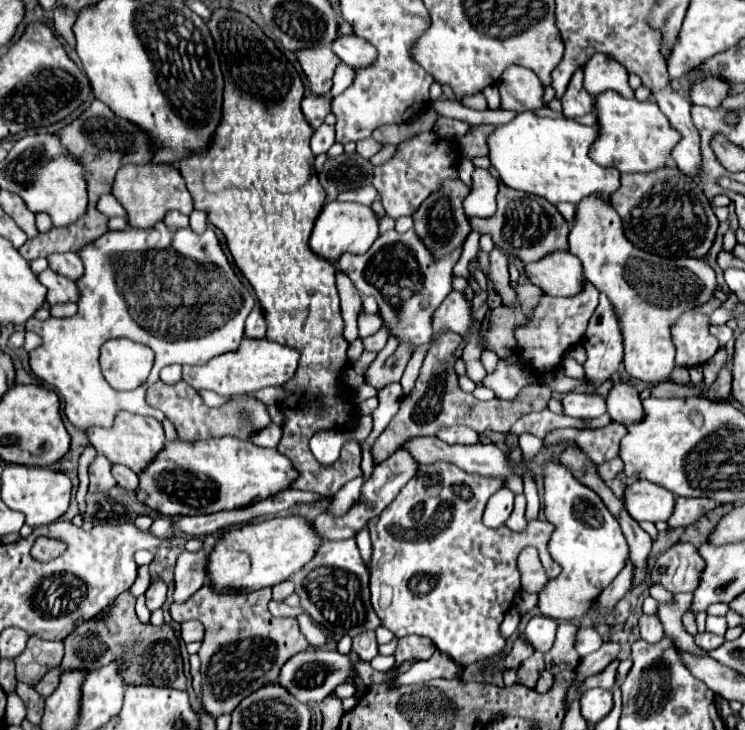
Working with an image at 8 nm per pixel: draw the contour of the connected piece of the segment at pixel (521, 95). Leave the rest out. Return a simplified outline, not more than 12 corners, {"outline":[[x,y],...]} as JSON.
{"outline":[[526,67],[498,83],[500,109],[544,107],[544,87]]}

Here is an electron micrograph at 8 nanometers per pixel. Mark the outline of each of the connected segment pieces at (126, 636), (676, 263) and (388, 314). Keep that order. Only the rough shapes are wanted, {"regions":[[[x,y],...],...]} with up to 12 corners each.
{"regions":[[[124,591],[64,639],[62,669],[118,657],[128,685],[186,689],[174,629],[144,625]],[[608,197],[576,205],[568,245],[620,317],[626,371],[666,381],[670,325],[712,297],[702,259],[624,237]],[[412,229],[338,265],[390,335],[432,341],[462,249],[436,261]]]}

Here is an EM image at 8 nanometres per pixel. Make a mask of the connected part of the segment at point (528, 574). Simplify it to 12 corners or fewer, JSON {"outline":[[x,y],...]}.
{"outline":[[534,547],[518,557],[522,591],[538,593],[548,581]]}

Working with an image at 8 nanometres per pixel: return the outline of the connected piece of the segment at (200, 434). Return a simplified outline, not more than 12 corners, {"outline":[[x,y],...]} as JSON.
{"outline":[[186,381],[150,385],[182,441],[248,439],[270,423],[246,395],[210,409]]}

